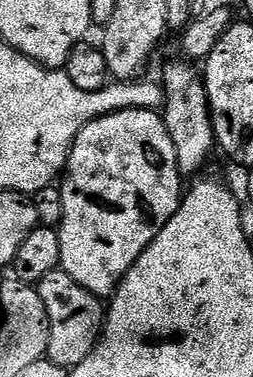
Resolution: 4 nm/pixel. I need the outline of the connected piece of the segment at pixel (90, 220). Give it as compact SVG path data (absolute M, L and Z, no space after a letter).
M125 109L124 111L116 111L115 113L104 115L95 121L89 121L78 132L78 138L75 139L74 146L70 148L70 157L66 161L64 170L64 180L60 185L62 198L64 199L64 219L57 228L60 235L61 269L68 275L72 275L72 279L76 279L76 283L80 283L80 287L87 289L92 295L103 299L113 297L126 272L134 266L136 259L140 259L140 255L150 246L152 239L156 239L156 235L160 235L160 231L168 223L168 219L172 219L172 215L176 215L176 211L182 206L182 198L184 196L182 181L184 181L184 174L178 170L176 147L172 143L172 135L168 131L161 112L153 109Z

